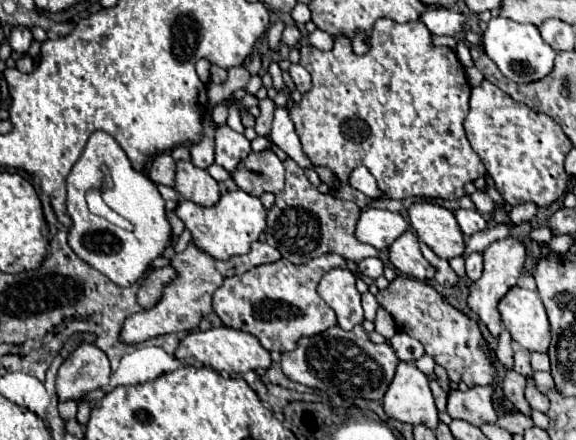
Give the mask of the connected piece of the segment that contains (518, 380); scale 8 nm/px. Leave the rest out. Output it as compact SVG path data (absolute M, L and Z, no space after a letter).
M507 371L505 377L503 377L503 387L501 387L501 393L503 393L503 399L507 399L509 403L513 403L513 407L517 411L521 411L523 415L529 415L531 413L531 407L527 405L525 401L525 383L527 383L527 377L517 373L517 371Z

